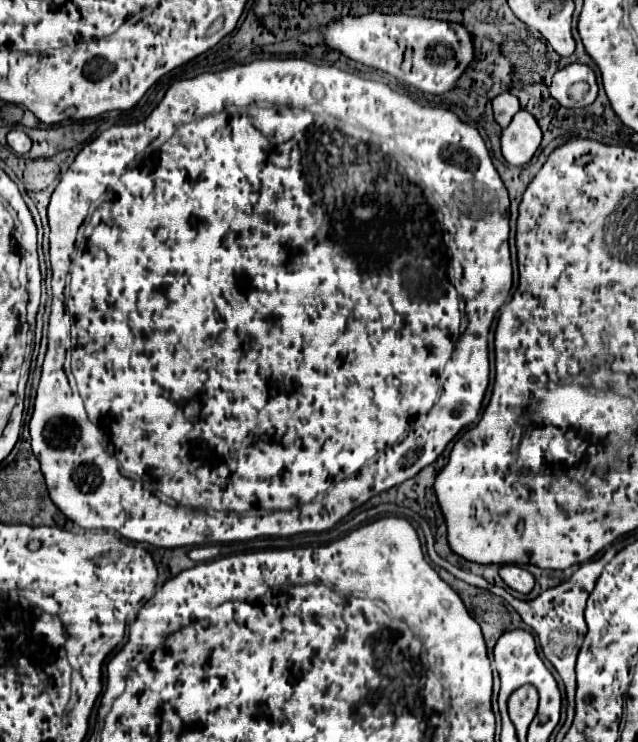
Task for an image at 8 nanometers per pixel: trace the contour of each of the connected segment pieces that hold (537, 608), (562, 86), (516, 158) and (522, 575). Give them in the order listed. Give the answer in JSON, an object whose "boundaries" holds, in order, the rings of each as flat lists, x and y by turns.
{"boundaries":[[[614,544,609,546,600,559,592,559,592,561,584,563,566,583,562,583,562,585,558,585,554,589,546,589,534,601,520,601,520,599,512,597,506,589,494,587,488,581,484,581,482,577,478,577,474,573,468,573,468,571,462,571,462,569,450,565,448,561,438,561,438,565,442,565,454,577,458,577,458,579,462,579,462,581,466,581,466,583,470,583,474,587,482,587,482,589,492,591,494,595,504,597,518,611,518,615,522,617,522,621,536,631,536,635,540,639,540,647,542,647,546,659,554,665,554,669,562,677,564,687,566,687,566,699,568,699,568,705,572,707,574,705,574,693,576,693,576,677,574,677,576,655,578,655,578,651,582,647,582,641,584,641,584,635,588,631,586,629,586,621,584,621,584,607,586,607,586,601,588,601,588,597,590,597,590,593,592,593,592,589,596,585,596,579,602,575,606,563,611,561,618,551,618,548,614,548]],[[570,63,558,69,552,77,550,95,562,107,586,107,592,105,598,95,596,73,582,63]],[[518,111,512,123,502,129,500,149,510,165,524,165,532,159,542,141,542,131,528,111]],[[506,565,500,569,500,577,506,581,506,585,522,595,528,595,532,589,534,589,534,577,520,565,512,567,512,565]]]}

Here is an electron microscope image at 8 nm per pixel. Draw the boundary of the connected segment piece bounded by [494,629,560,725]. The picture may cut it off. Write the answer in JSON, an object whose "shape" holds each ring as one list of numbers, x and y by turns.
{"shape":[[514,629,514,631,506,631,496,647,494,647,494,661,496,661,496,669,498,675,502,679,502,687,500,687,500,695,498,695,498,705,500,705,500,715,508,717,506,711,506,701,510,697,512,691,516,691,518,687,530,683,538,689,540,693,540,713,554,713,554,721,558,725,560,721,560,691,556,685,556,679,552,677,552,673,546,669,546,665,542,663,542,659,536,653,536,641,532,637,532,633,522,631,522,629]]}

